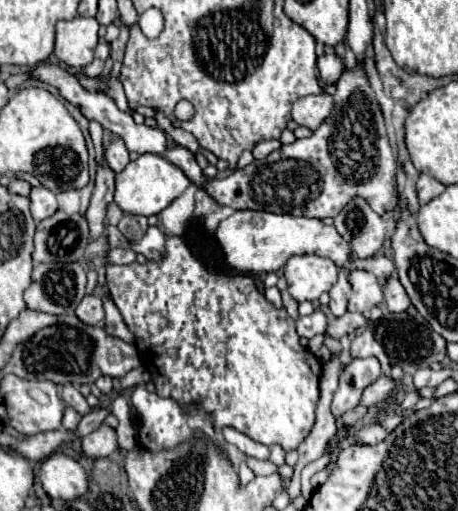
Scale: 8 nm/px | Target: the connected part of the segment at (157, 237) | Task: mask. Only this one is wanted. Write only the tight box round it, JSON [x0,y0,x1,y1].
[131,226,165,261]

